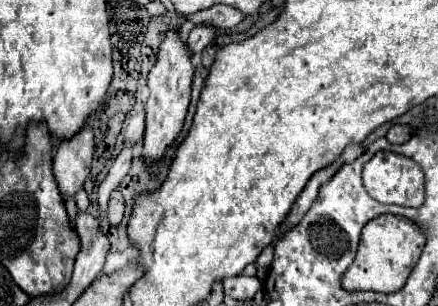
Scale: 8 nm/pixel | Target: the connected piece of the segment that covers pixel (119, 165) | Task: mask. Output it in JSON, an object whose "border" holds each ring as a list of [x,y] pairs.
{"border":[[[124,147],[120,151],[120,155],[116,157],[116,161],[112,163],[110,171],[108,171],[108,177],[100,183],[98,187],[98,205],[100,209],[106,209],[106,203],[108,203],[108,197],[110,193],[120,185],[120,181],[126,177],[126,173],[130,171],[130,165],[132,165],[132,147]]]}

